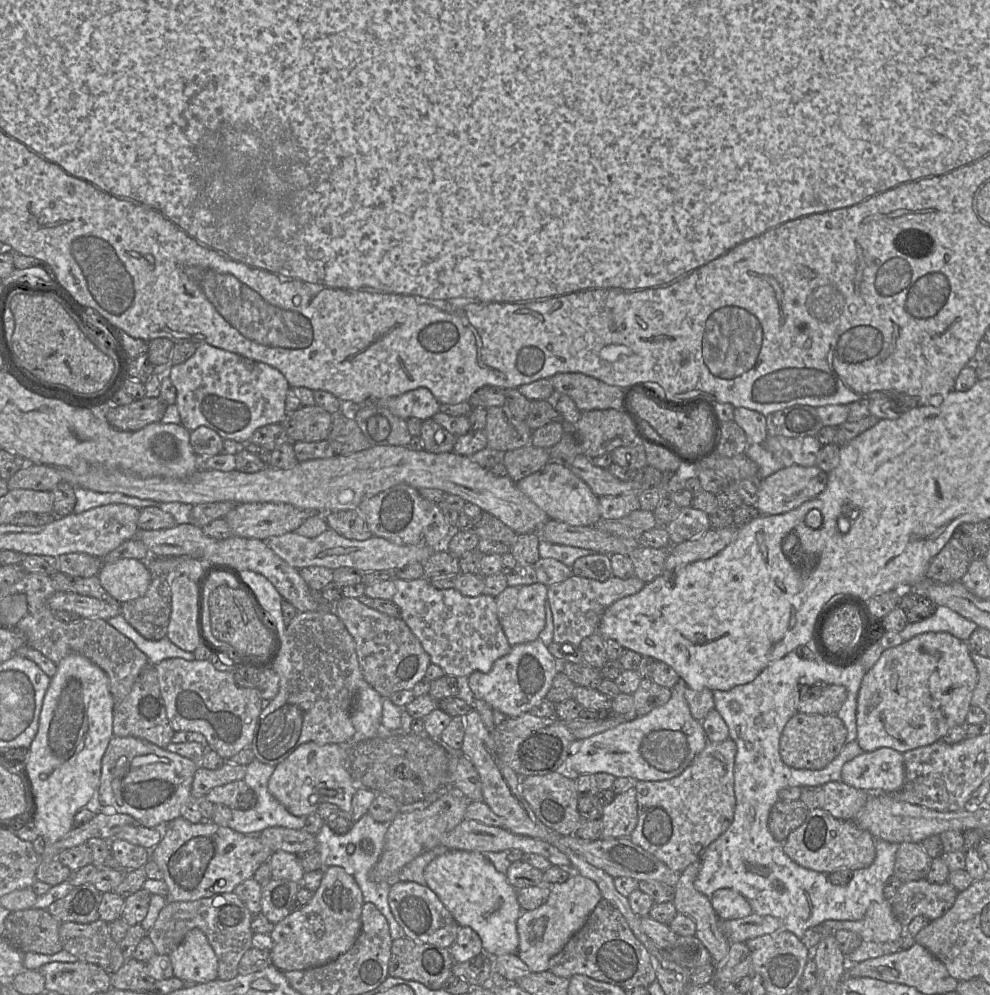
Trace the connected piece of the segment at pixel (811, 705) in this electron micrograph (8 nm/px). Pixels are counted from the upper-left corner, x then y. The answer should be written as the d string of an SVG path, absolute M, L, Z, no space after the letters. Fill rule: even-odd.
M803 685L799 691L798 712L809 715L836 714L847 697L847 690L842 685L820 686Z

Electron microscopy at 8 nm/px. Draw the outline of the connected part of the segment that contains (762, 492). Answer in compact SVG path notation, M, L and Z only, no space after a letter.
M792 465L783 467L772 475L758 481L758 500L756 509L759 514L777 515L799 507L822 493L828 482L828 473L819 467Z

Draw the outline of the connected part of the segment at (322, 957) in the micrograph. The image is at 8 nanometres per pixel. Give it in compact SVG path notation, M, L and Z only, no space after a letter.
M338 866L323 869L323 877L311 900L302 908L292 911L275 924L270 936L273 941L272 964L281 970L298 971L323 966L347 952L355 943L361 931L362 892L354 878Z

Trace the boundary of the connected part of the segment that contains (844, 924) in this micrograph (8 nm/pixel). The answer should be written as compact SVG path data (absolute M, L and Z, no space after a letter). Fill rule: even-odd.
M888 900L882 903L872 903L861 920L826 920L819 925L831 929L832 932L852 931L866 942L897 941L901 939L905 931L903 925L894 916Z

